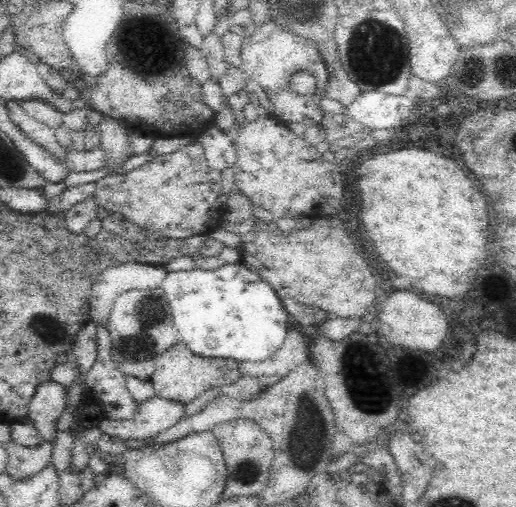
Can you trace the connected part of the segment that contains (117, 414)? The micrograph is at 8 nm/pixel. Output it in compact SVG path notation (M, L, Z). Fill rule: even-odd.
M97 326L96 343L98 344L98 355L92 368L84 377L84 384L89 393L95 393L101 401L103 413L109 420L131 420L138 409L139 402L132 397L127 388L125 375L120 372L111 356L111 337L109 330L104 326Z

